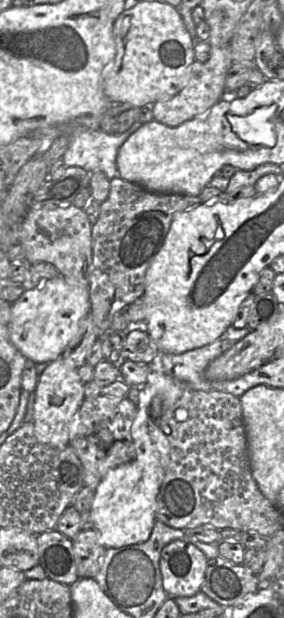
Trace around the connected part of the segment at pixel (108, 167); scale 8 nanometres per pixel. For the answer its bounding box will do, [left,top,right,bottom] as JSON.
[62,121,142,180]

